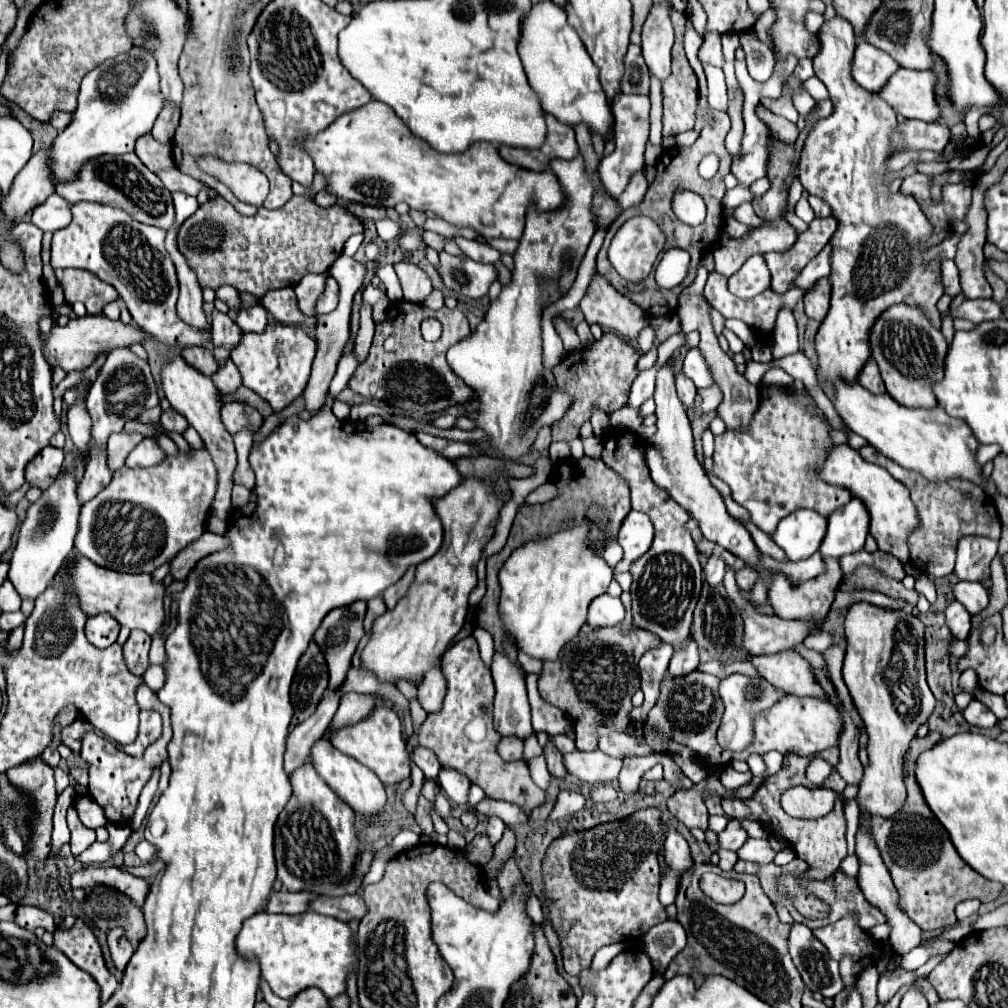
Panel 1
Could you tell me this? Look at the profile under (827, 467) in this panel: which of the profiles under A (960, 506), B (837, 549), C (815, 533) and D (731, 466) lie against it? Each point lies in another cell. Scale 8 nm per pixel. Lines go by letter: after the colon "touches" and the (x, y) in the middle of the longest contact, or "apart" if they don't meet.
A: touches (906, 489)
B: touches (866, 509)
C: apart
D: touches (828, 482)

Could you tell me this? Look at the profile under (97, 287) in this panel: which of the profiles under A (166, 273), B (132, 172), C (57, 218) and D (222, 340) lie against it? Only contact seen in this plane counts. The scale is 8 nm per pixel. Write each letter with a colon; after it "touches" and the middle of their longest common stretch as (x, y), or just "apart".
A: touches (93, 274)
B: apart
C: apart
D: apart

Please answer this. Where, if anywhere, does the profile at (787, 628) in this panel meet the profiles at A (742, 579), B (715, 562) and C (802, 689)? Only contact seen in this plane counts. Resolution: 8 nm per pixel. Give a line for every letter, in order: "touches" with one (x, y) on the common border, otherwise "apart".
A: touches (737, 583)
B: touches (724, 574)
C: touches (770, 653)

